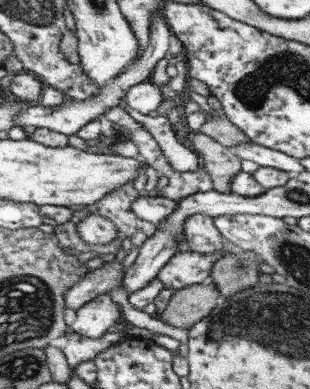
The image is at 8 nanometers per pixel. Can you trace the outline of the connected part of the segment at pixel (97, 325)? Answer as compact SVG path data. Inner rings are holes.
M110 293L98 295L76 313L72 330L90 338L100 338L115 324L121 322L122 309L111 300Z

